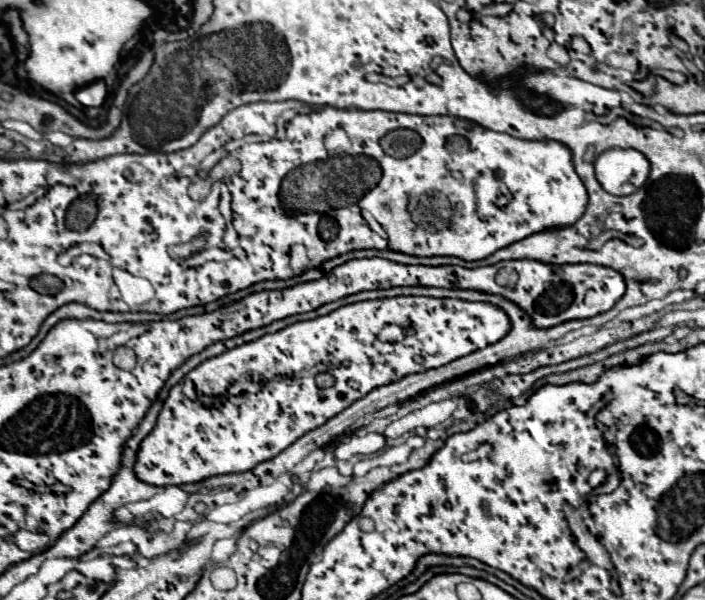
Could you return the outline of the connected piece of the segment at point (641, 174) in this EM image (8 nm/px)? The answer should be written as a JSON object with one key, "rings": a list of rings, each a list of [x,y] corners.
{"rings":[[[611,148],[595,160],[597,180],[613,196],[633,194],[647,182],[649,172],[651,162],[633,148]]]}

